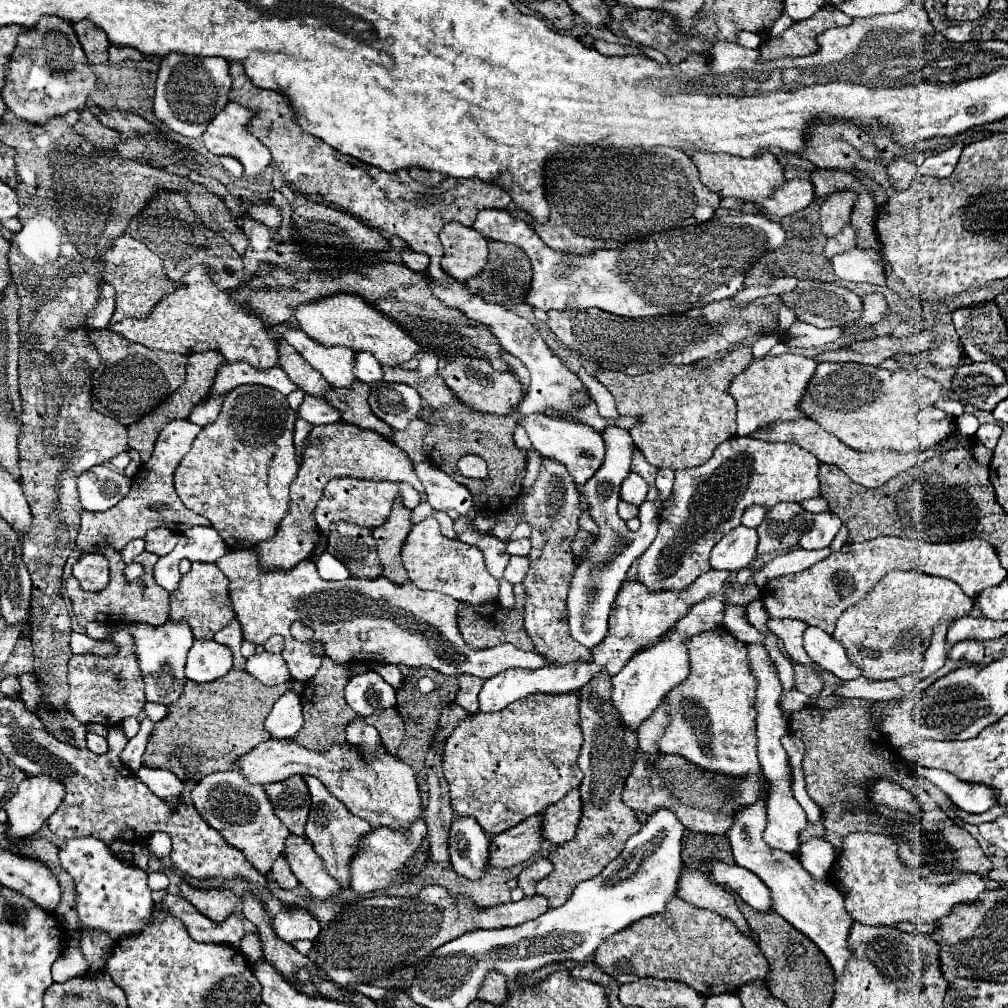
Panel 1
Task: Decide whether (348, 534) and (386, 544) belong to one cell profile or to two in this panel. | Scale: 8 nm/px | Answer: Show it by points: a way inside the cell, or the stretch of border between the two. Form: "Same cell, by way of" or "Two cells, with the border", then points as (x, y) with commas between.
Two cells, with the border (372, 530), (372, 538), (374, 539), (377, 548), (378, 562), (381, 562), (382, 567), (381, 576)

